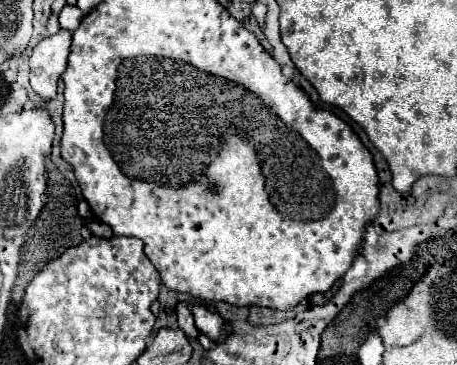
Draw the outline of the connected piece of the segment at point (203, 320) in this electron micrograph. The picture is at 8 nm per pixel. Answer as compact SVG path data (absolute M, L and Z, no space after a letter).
M201 303L193 305L193 317L195 317L195 327L201 333L205 333L211 341L217 341L217 337L221 335L223 319L217 313L211 313L209 309L205 309Z

